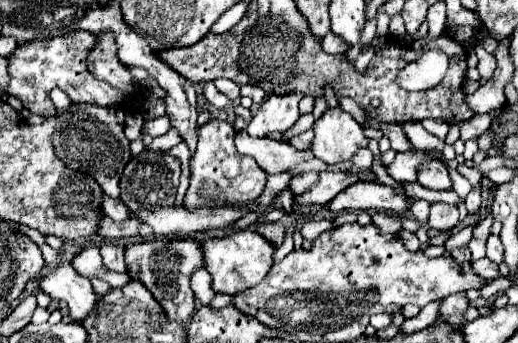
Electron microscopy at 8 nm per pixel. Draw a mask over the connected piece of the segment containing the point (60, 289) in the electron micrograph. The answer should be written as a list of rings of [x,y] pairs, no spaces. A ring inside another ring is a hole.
[[[70,264],[56,266],[52,272],[38,280],[38,286],[52,300],[66,302],[70,316],[76,320],[84,320],[90,308],[94,308],[94,300],[98,300],[98,294],[94,294],[90,280],[78,276]]]

